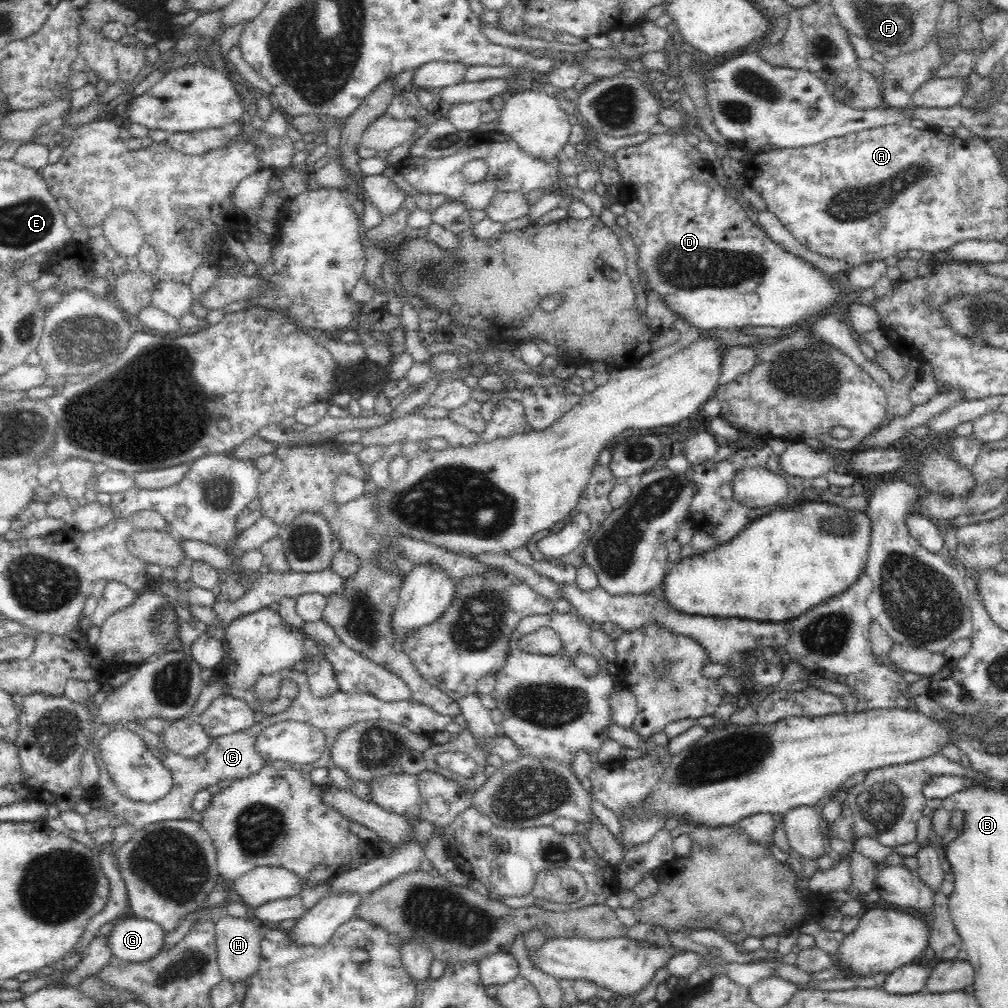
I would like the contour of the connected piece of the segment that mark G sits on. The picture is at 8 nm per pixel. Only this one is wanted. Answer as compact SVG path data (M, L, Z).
M129 914L112 922L102 932L106 935L106 944L113 958L126 963L142 962L155 957L164 944L166 933L160 925Z

